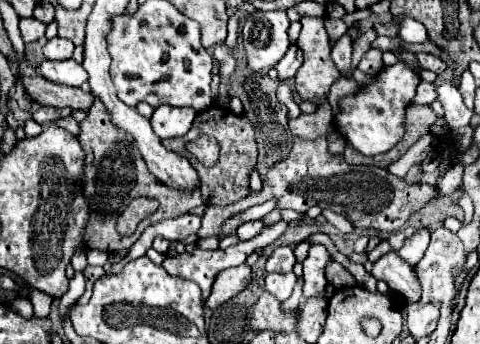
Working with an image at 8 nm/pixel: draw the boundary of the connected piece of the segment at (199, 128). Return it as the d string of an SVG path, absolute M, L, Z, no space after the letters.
M211 106L211 108L197 114L193 128L189 130L187 136L177 137L179 138L179 146L187 146L187 142L191 142L203 134L213 136L221 146L221 154L219 154L219 160L215 166L205 168L203 164L199 164L199 160L193 154L189 154L187 148L183 148L183 150L187 152L187 160L191 162L191 166L199 174L205 204L229 204L229 202L241 200L243 196L249 194L249 172L257 162L257 142L255 142L255 132L253 132L249 118L235 116L229 110L219 108L219 106Z

